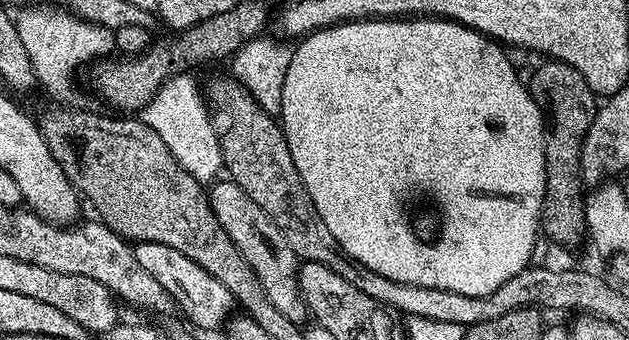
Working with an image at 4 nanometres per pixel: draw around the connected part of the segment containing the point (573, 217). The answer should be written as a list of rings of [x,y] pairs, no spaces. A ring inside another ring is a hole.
[[[546,60],[543,66],[538,66],[534,70],[534,75],[528,78],[528,89],[534,101],[538,103],[538,106],[542,109],[542,121],[544,123],[544,129],[546,131],[546,201],[542,203],[542,216],[540,219],[541,229],[554,242],[559,242],[562,246],[578,246],[587,237],[588,231],[586,229],[586,219],[588,217],[588,206],[584,201],[584,183],[582,181],[582,149],[584,148],[584,140],[586,139],[586,133],[588,128],[592,128],[592,120],[598,115],[598,107],[600,105],[599,99],[591,92],[590,85],[584,80],[584,76],[580,76],[580,72],[576,72],[576,68],[572,68],[567,62],[559,62],[557,60]]]

